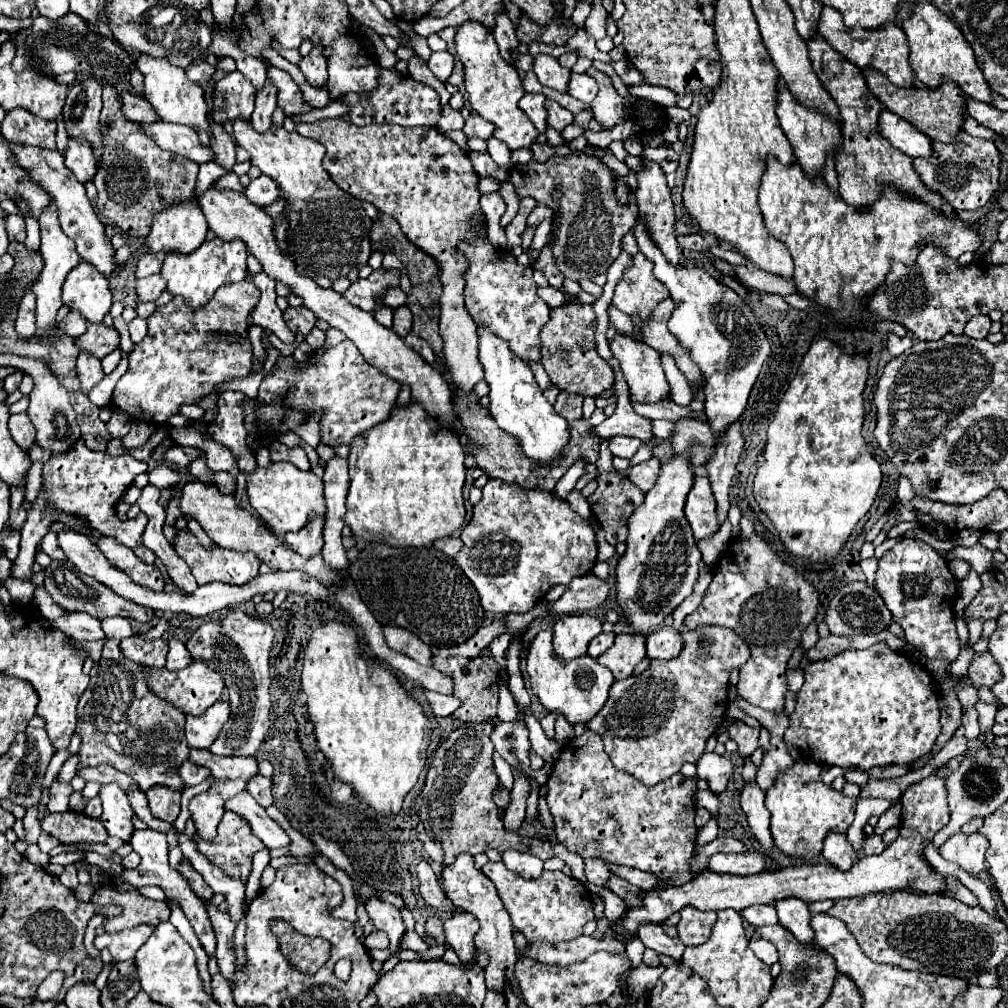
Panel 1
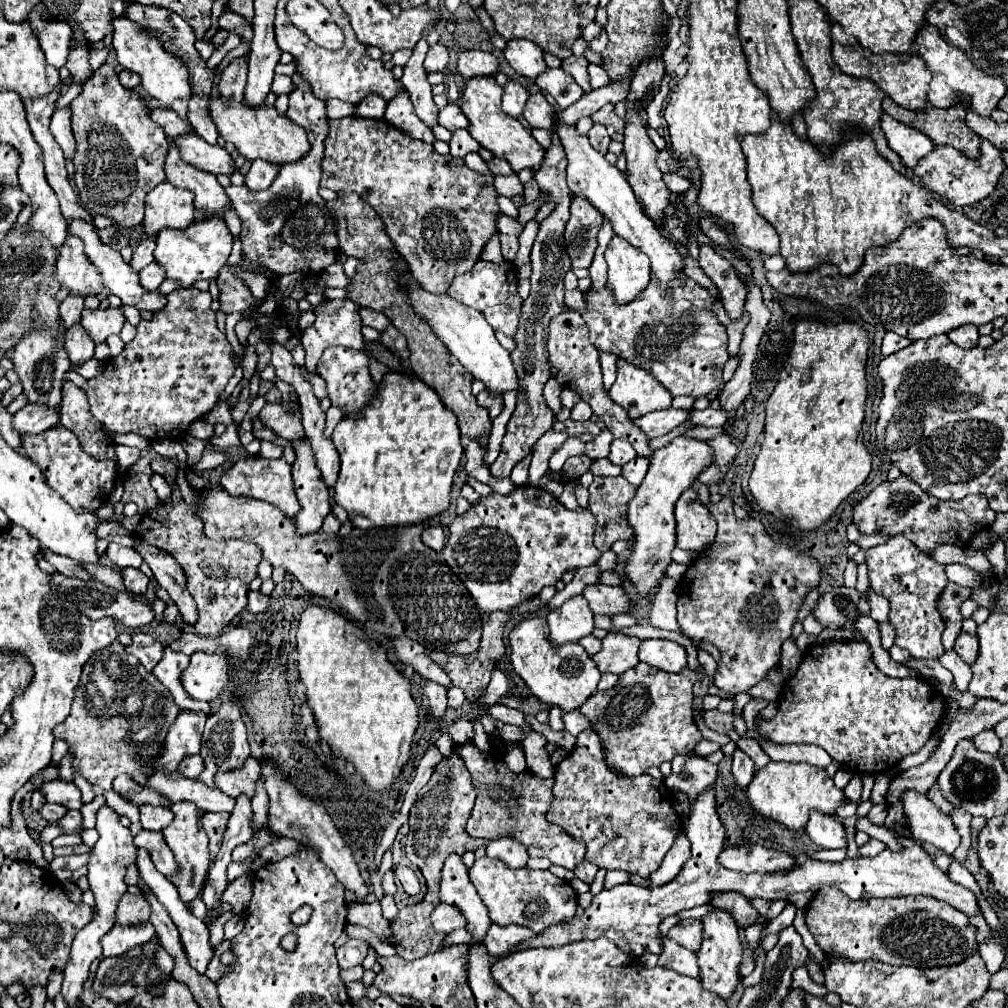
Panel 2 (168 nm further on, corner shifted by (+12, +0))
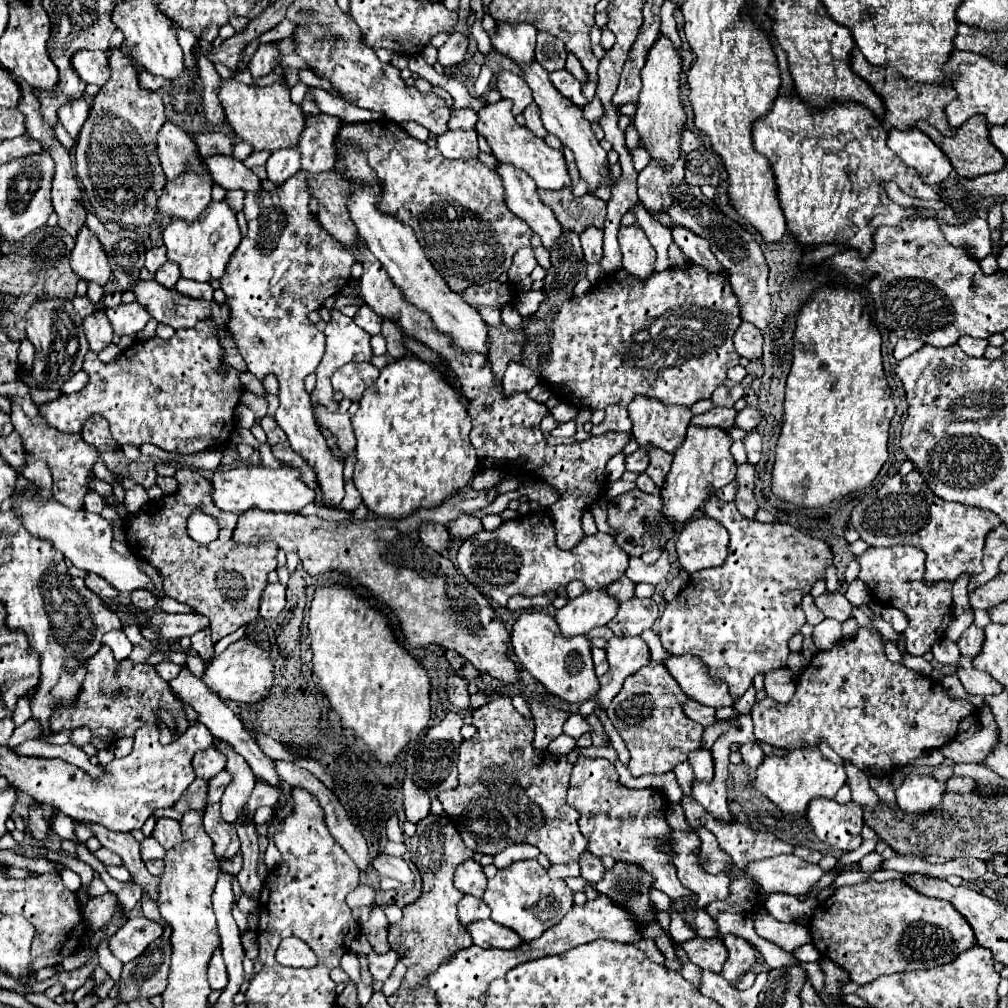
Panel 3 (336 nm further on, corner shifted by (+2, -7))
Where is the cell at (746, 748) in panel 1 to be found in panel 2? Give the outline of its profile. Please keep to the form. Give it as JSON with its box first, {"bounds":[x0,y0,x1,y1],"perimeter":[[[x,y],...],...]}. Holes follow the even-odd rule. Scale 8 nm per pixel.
{"bounds":[704,709,732,735],"perimeter":[[[710,709],[710,711],[704,711],[704,723],[708,729],[712,731],[718,731],[722,735],[726,735],[730,729],[732,729],[732,715],[730,713],[720,713],[718,709]]]}

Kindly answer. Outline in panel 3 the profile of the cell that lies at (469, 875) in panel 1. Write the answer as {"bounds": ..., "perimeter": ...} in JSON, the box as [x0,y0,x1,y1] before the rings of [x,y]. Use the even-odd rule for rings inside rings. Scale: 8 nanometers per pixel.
{"bounds":[454,860,486,898],"perimeter":[[[478,860],[462,862],[454,872],[454,886],[462,894],[472,894],[476,898],[482,898],[486,888],[486,876],[482,872],[482,866]]]}

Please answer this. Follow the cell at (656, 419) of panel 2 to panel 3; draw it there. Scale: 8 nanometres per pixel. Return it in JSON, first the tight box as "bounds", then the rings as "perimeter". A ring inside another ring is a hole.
{"bounds":[690,408,736,428],"perimeter":[[[712,408],[700,416],[694,416],[690,420],[690,426],[718,426],[718,428],[730,428],[734,422],[736,410],[734,408]]]}

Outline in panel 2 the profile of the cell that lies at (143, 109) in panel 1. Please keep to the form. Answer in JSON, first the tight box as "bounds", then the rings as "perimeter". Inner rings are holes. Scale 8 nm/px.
{"bounds":[150,109,194,137],"perimeter":[[[152,109],[150,119],[154,119],[168,137],[184,137],[188,133],[194,133],[190,121],[178,117],[172,109]]]}

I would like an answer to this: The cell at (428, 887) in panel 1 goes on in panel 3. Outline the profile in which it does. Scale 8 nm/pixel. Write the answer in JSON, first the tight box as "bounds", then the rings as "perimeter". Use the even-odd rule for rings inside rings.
{"bounds":[374,854,414,884],"perimeter":[[[378,854],[374,858],[374,868],[380,876],[390,876],[400,880],[402,884],[412,884],[414,882],[414,874],[410,870],[410,866],[404,862],[404,858],[394,858],[388,854]]]}

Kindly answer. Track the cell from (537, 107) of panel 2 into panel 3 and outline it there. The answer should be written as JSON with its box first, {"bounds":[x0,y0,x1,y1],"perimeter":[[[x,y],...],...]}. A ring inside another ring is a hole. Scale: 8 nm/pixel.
{"bounds":[524,104,548,138],"perimeter":[[[530,104],[524,110],[524,118],[526,118],[526,128],[530,128],[536,136],[540,136],[540,138],[546,138],[548,136],[548,130],[544,128],[544,124],[540,120],[540,112],[538,112],[538,106],[536,104]]]}

